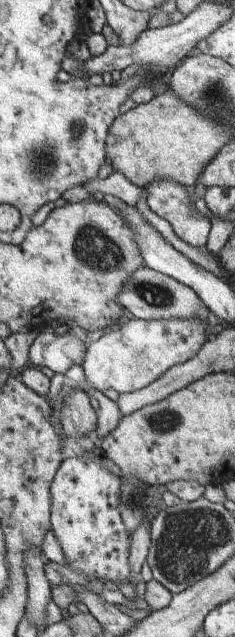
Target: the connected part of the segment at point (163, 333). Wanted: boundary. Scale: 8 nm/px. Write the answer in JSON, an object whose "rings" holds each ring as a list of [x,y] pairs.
{"rings":[[[130,319],[123,326],[113,326],[108,328],[105,333],[95,342],[88,344],[85,359],[81,363],[84,369],[85,378],[88,386],[91,388],[105,392],[109,389],[115,389],[117,393],[129,393],[139,391],[151,383],[159,379],[171,367],[179,365],[179,363],[187,361],[197,355],[197,351],[207,342],[207,321],[201,319],[160,319],[160,320],[144,320]]]}

